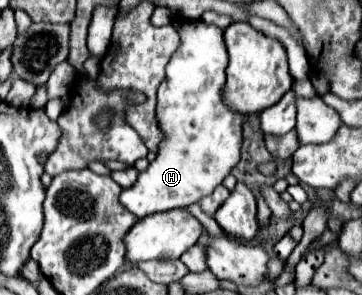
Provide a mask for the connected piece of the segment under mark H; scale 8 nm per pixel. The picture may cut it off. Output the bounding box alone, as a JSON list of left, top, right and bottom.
[120,20,244,218]

